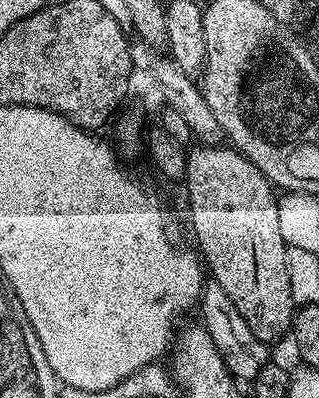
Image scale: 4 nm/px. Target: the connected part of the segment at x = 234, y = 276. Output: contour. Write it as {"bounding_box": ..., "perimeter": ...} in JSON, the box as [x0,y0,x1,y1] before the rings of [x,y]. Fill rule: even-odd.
{"bounding_box":[183,145,295,344],"perimeter":[[[228,145],[194,147],[185,159],[183,185],[189,193],[196,249],[203,255],[212,281],[223,284],[223,292],[231,296],[251,332],[266,344],[274,344],[290,333],[295,313],[285,263],[286,245],[283,236],[279,236],[275,187],[251,160]]]}

